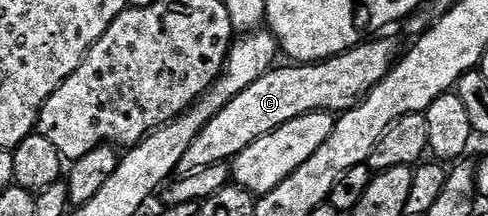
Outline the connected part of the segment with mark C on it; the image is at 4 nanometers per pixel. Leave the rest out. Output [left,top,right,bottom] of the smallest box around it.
[175,38,397,178]

